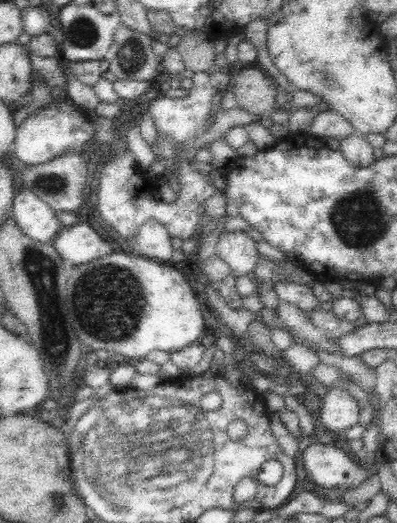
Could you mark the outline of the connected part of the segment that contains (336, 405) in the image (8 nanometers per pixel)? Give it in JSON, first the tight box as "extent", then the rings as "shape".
{"extent":[318,389,359,433],"shape":[[[330,389],[322,401],[318,418],[325,431],[338,433],[358,422],[359,405],[345,389]]]}

